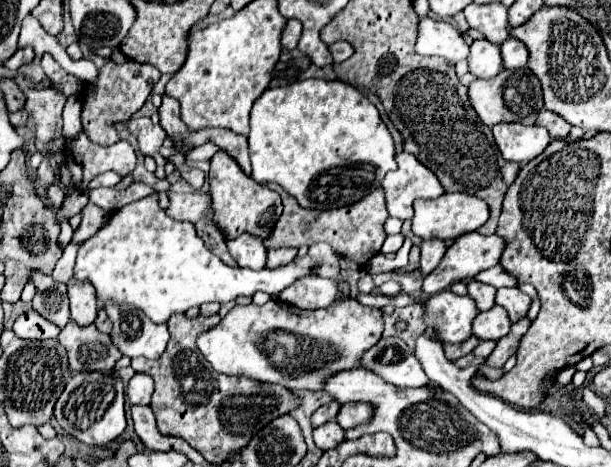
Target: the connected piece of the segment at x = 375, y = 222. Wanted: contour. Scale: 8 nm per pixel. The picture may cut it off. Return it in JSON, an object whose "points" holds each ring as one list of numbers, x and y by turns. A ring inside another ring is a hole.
{"points":[[265,184,265,186,279,192,281,200,283,200,283,214,281,214,271,238,267,238,267,242,265,242,267,248,281,248,281,246,299,248,303,244,311,246,315,242,327,242,339,254,355,260,361,266,365,266,375,254,381,252,381,246,385,242,385,236,387,236,383,224,389,216,387,208,385,208,385,198,383,198,381,188,371,192,367,198,363,198,363,200,351,204,351,206,321,212,321,210,303,210,301,206,297,206,295,198,291,198,291,194,281,190,277,184]]}

